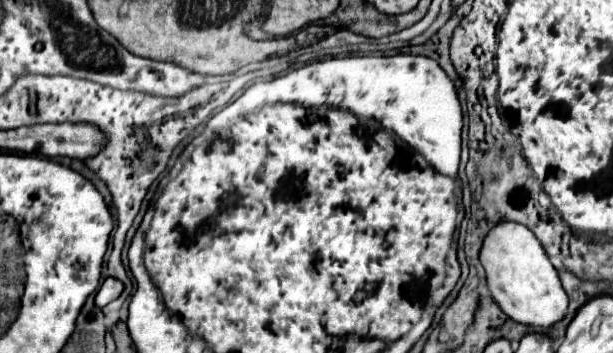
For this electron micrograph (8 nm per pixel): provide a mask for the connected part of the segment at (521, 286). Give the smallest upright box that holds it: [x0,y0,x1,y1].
[481,222,569,328]

